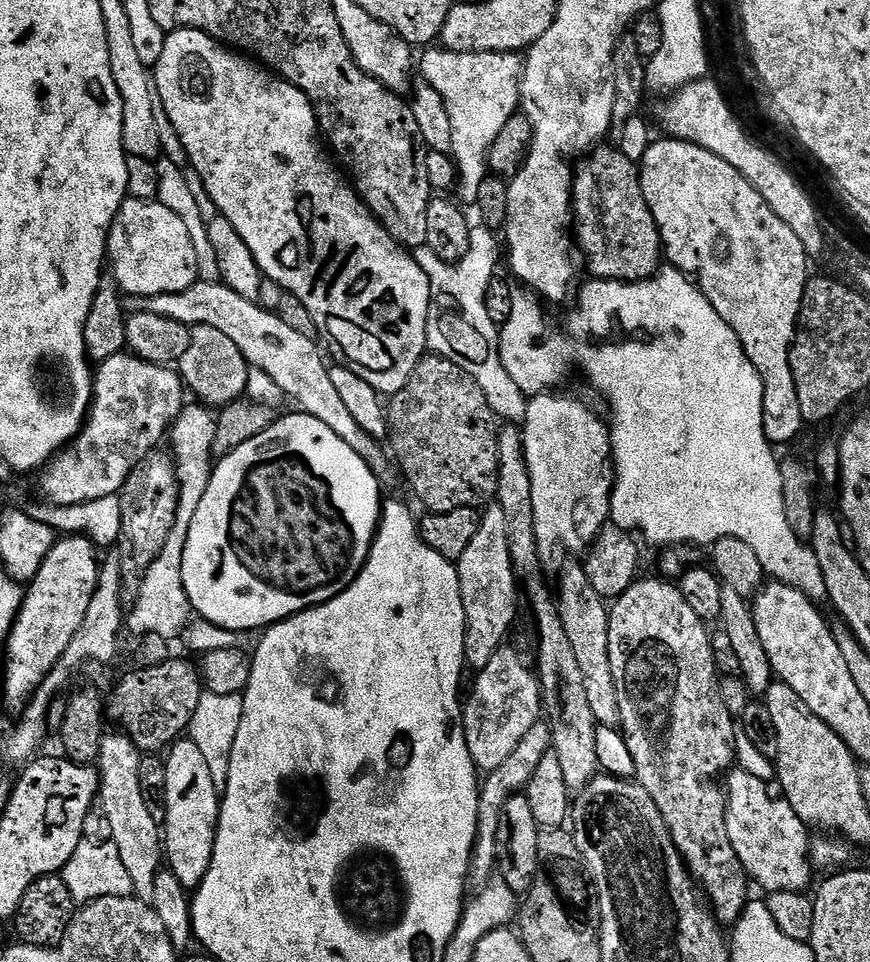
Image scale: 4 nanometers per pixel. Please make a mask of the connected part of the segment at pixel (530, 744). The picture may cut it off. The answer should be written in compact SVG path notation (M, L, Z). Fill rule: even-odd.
M541 722L530 726L526 738L518 742L518 746L498 770L487 773L480 785L478 798L478 830L476 831L476 848L472 851L472 870L470 873L473 881L487 882L493 879L497 871L496 855L498 854L498 822L502 822L502 810L512 796L521 795L527 789L530 777L534 775L535 768L541 764L542 758L552 751L552 732L547 723Z

